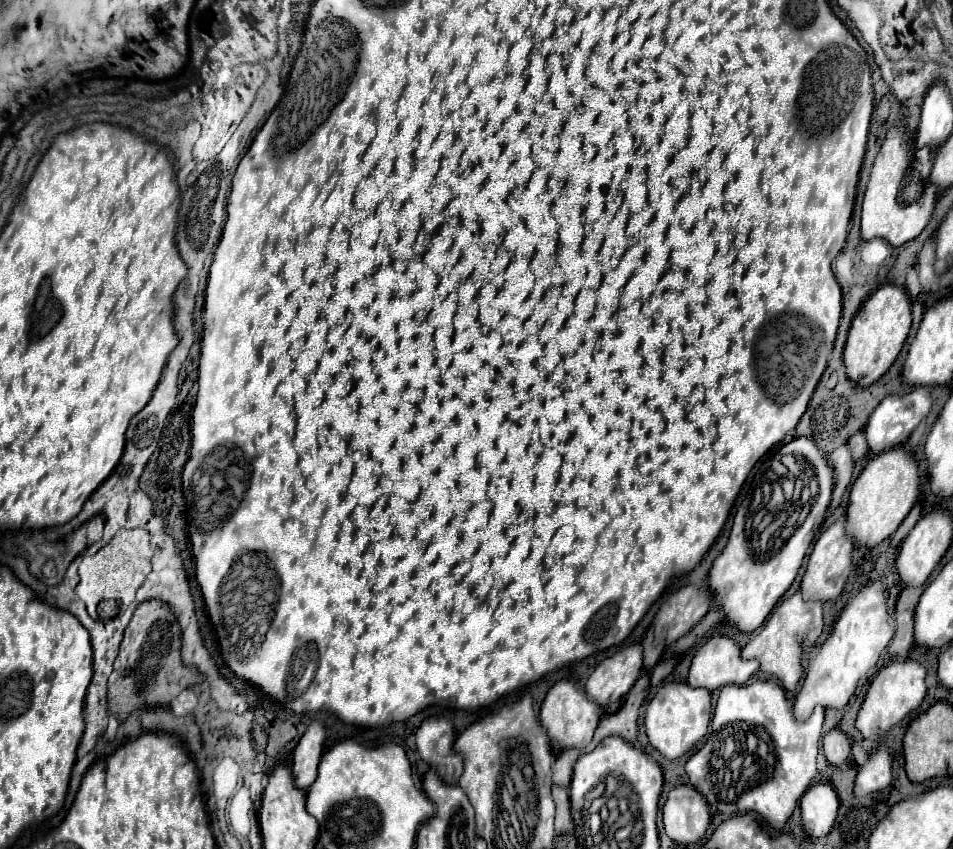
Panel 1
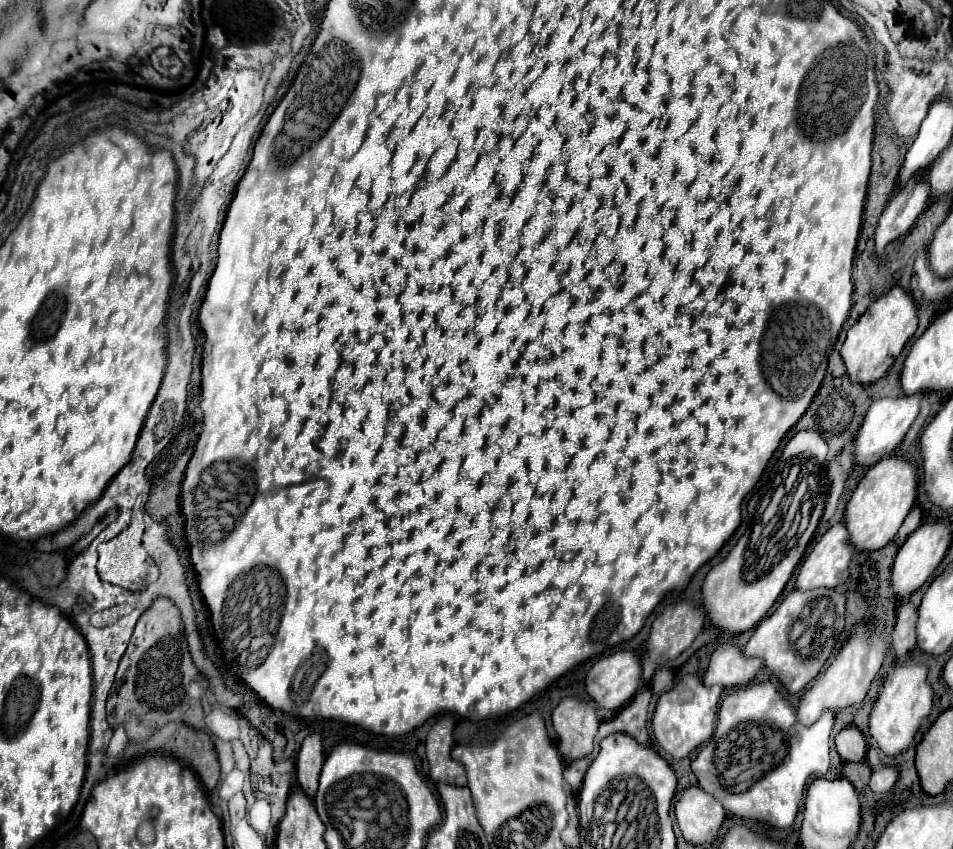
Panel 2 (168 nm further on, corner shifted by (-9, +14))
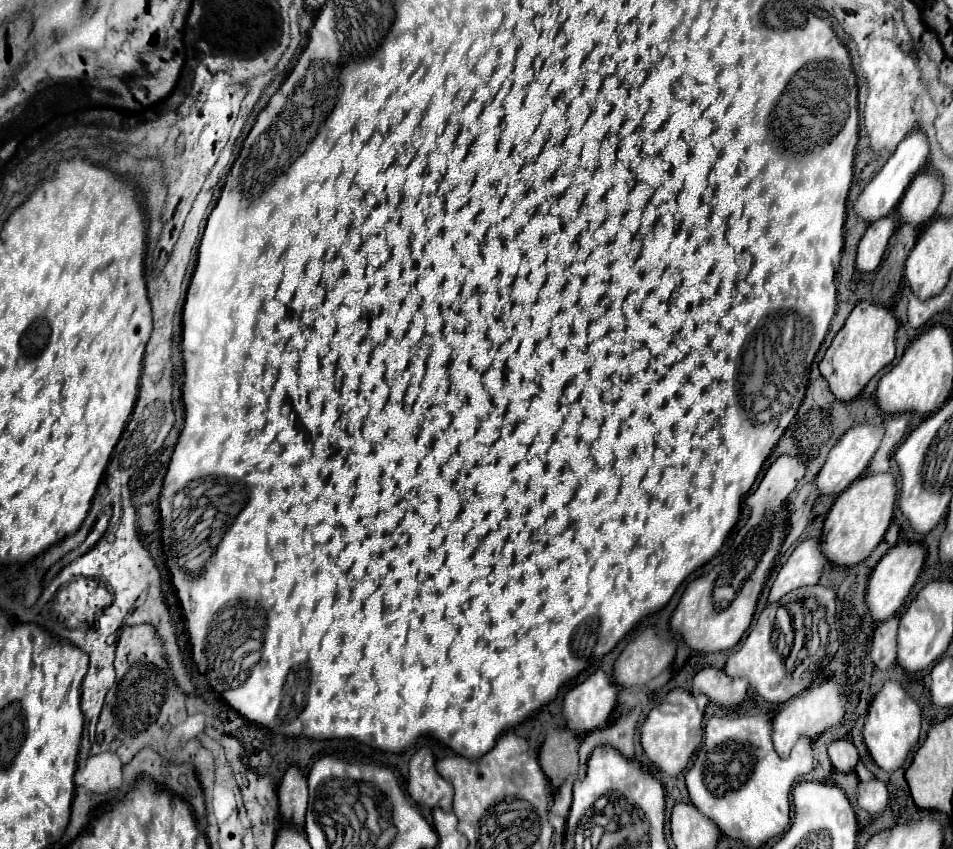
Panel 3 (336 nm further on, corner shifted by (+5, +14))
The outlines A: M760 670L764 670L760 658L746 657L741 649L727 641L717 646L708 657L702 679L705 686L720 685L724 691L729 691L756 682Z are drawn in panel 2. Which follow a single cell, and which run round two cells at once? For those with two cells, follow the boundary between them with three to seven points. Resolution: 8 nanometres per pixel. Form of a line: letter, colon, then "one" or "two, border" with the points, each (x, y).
A: one

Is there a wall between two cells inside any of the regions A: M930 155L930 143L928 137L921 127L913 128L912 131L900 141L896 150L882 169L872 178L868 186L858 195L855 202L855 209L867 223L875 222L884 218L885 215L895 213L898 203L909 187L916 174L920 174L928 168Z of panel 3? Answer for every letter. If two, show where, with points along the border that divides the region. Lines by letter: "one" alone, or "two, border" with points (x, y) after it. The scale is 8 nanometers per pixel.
A: one

